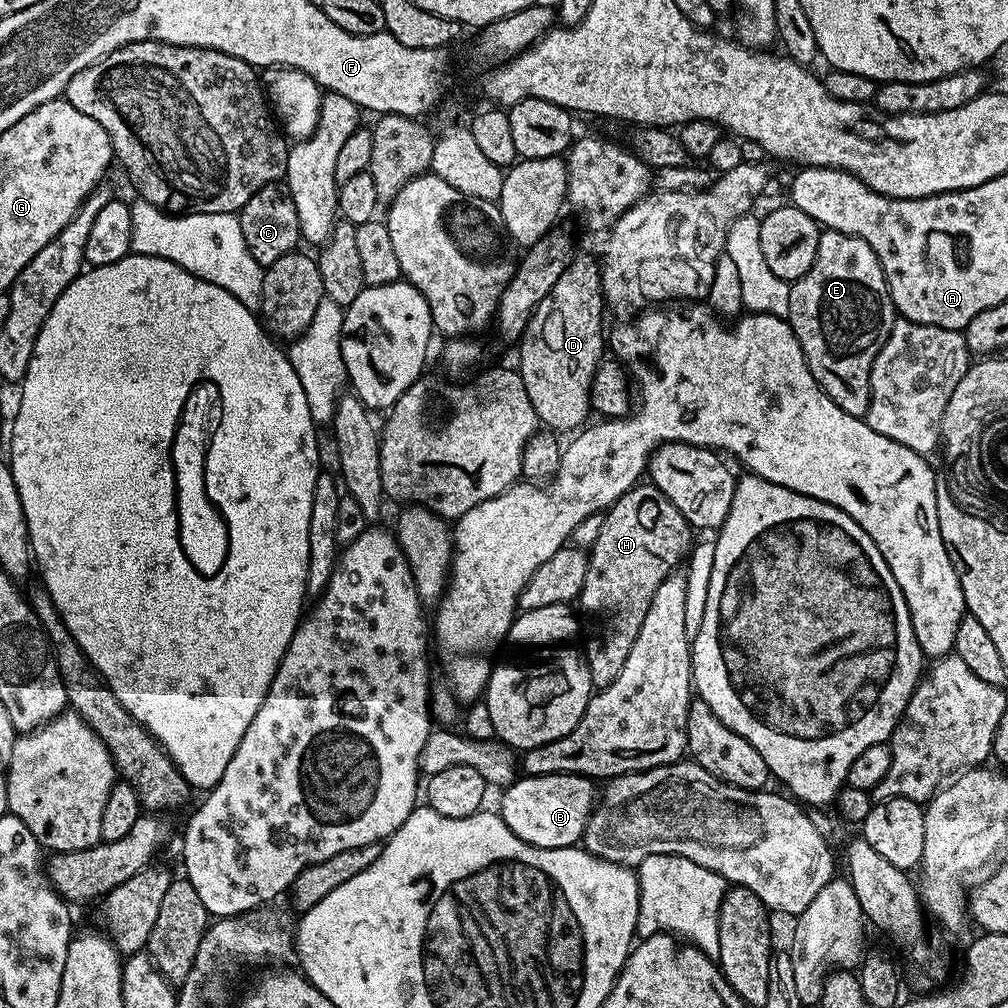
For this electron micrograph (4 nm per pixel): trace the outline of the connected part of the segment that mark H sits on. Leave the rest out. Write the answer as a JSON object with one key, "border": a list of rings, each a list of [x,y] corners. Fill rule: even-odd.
{"border":[[[650,482],[637,483],[612,507],[603,513],[604,521],[594,532],[592,547],[588,552],[586,582],[578,597],[578,605],[584,611],[582,624],[588,627],[588,637],[582,640],[584,661],[588,663],[593,689],[608,688],[618,678],[646,610],[654,598],[654,590],[670,574],[668,564],[680,566],[692,548],[694,529],[688,519]]]}

